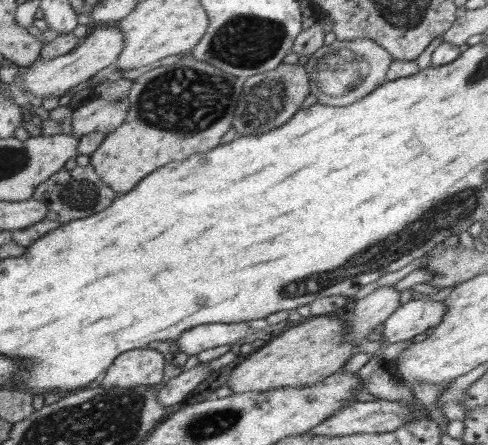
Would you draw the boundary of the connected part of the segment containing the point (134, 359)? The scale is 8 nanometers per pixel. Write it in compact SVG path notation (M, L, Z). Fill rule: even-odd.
M146 346L121 352L106 369L104 378L99 386L104 388L132 388L134 385L158 384L164 378L164 364L167 364L167 362L158 349L149 349Z

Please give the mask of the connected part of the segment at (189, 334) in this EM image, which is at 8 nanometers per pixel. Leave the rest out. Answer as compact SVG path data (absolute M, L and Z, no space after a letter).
M246 323L232 324L203 324L185 330L175 342L179 352L186 354L198 354L202 350L208 350L215 346L234 344L252 333Z

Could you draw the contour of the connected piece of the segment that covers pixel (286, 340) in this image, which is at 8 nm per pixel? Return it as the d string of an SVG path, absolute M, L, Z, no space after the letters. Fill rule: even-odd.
M315 316L287 331L278 331L274 338L233 368L228 386L234 395L241 395L286 387L307 387L318 383L342 369L353 355L355 346L345 341L346 333L345 322L326 316Z

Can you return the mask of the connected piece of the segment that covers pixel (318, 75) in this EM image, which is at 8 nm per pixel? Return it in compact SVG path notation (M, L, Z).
M367 38L338 40L336 39L329 45L320 47L315 53L310 55L305 64L306 72L310 81L310 92L318 99L318 103L330 106L346 106L355 100L369 95L377 86L387 81L388 67L393 58L383 46L376 44L373 40Z

